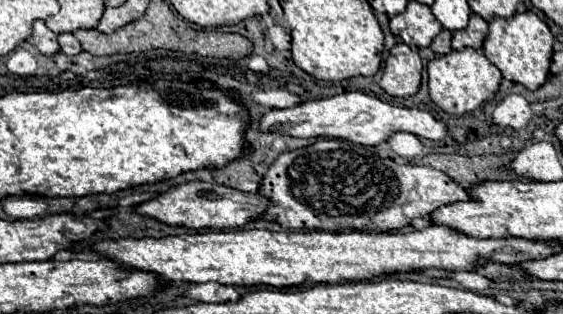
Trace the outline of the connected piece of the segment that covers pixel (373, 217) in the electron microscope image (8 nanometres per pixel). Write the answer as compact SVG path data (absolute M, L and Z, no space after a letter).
M321 139L309 147L301 147L295 151L281 153L269 171L263 175L259 195L265 195L271 205L267 207L267 215L273 217L285 229L323 229L323 231L399 231L411 223L415 217L427 219L435 209L443 205L451 205L455 201L467 201L469 193L455 185L445 173L439 173L431 167L403 163L399 165L393 159L381 159L371 149L363 145L355 145L339 139Z

